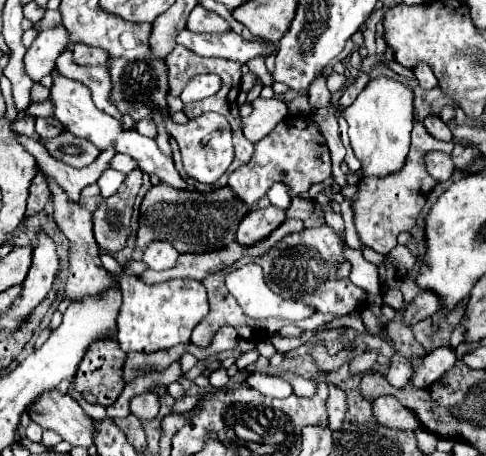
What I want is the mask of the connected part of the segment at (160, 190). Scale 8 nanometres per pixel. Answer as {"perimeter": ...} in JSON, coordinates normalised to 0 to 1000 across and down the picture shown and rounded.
{"perimeter":[[[325,401],[309,410],[292,441],[288,502],[272,564],[292,564],[292,537],[317,524],[350,529],[366,546],[366,555],[428,555],[461,546],[477,529],[486,529],[486,502],[510,463],[514,454],[498,445],[498,436],[490,436],[490,428],[469,406],[412,423],[403,414],[370,419],[342,401]]]}

